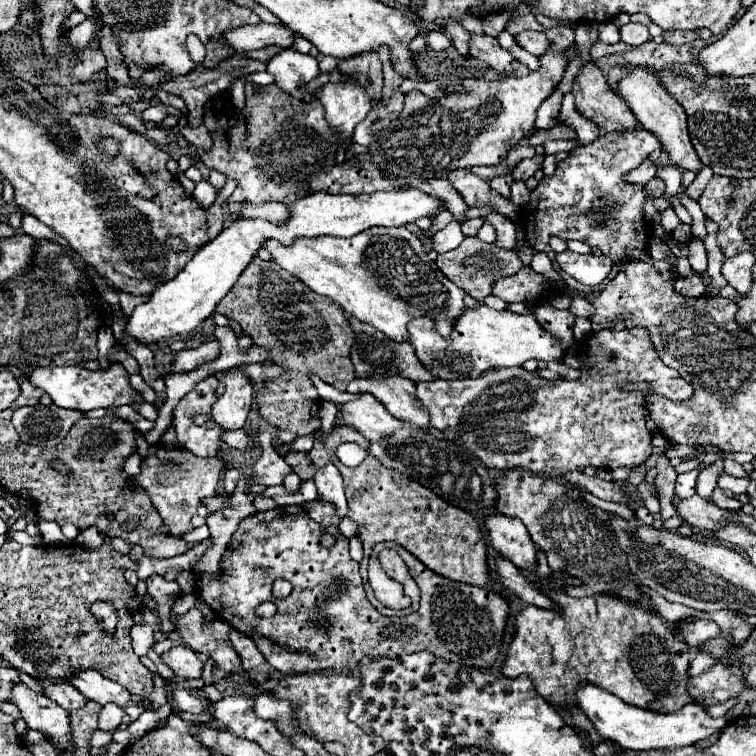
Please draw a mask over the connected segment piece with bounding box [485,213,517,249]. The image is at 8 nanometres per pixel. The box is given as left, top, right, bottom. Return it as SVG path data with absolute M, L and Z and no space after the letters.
M491 213L489 217L485 217L497 231L497 239L495 239L495 245L501 247L501 249L515 249L515 243L517 243L517 237L515 237L515 225L503 217L501 213Z

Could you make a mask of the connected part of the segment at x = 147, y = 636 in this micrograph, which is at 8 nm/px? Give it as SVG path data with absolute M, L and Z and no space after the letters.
M145 605L141 609L141 617L143 617L143 623L131 627L131 645L139 657L147 655L149 649L153 649L153 645L155 645L153 633L155 633L155 625L157 625L157 615L151 609L147 609Z

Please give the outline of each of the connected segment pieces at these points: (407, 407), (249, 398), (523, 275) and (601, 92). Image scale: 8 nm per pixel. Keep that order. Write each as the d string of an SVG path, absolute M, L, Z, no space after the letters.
M387 375L383 381L375 381L371 377L353 379L347 385L349 393L371 393L377 397L385 409L407 423L413 423L421 429L429 429L429 411L421 405L415 393L415 383L409 379L403 379L399 375Z
M241 367L231 369L225 379L225 393L213 403L209 419L213 419L221 429L241 429L247 423L247 415L253 403L253 387L247 373Z
M521 267L517 275L499 279L493 287L493 295L501 297L505 303L537 303L543 291L547 291L547 279L537 275L531 267Z
M585 63L583 69L577 73L571 93L575 95L577 111L581 111L581 115L585 115L587 119L595 121L605 131L633 131L633 129L641 127L637 117L629 109L629 105L615 91L609 89L605 73L599 67L595 67L593 63Z

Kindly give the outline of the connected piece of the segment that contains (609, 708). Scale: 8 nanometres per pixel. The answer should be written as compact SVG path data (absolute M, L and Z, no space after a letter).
M581 685L577 689L577 703L579 709L589 717L589 721L595 725L597 733L605 739L615 741L617 745L633 751L671 751L687 745L695 745L701 739L707 739L715 733L721 733L725 725L729 723L725 717L713 719L707 715L705 709L701 709L697 703L685 705L681 711L675 713L655 713L649 709L639 709L633 705L623 703L619 697L595 687L595 685Z

